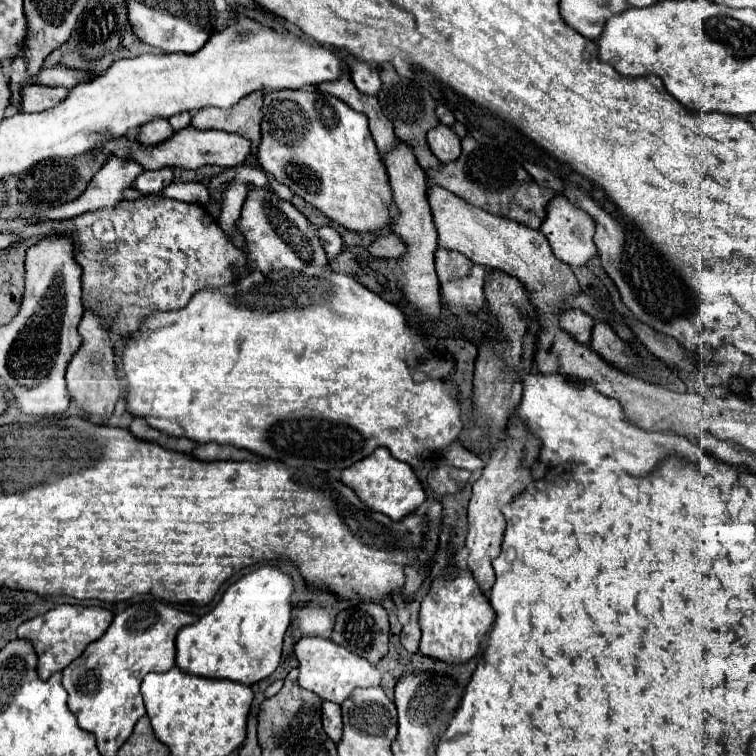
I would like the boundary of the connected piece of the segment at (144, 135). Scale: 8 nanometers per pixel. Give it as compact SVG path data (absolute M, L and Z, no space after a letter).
M158 118L158 120L150 120L146 124L142 124L142 128L136 130L136 138L146 144L146 146L152 146L152 144L158 144L160 140L166 140L174 134L174 130L170 128L168 120L166 118Z

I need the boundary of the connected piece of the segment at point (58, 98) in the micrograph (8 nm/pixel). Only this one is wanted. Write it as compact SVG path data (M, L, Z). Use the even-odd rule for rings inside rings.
M28 84L22 90L22 112L42 112L48 108L54 108L54 104L60 104L68 96L68 90L62 86L40 86L40 84Z

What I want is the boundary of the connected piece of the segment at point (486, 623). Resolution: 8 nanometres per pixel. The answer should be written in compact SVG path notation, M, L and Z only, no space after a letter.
M468 568L456 570L456 578L448 580L440 576L434 580L430 592L422 600L418 616L422 628L420 652L446 664L464 664L474 658L480 652L482 638L490 632L496 618L488 598L482 594Z

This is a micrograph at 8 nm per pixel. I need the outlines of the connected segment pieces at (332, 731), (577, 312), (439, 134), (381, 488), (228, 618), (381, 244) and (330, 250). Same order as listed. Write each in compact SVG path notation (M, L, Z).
M324 702L322 704L322 722L324 722L324 732L332 742L340 742L342 738L342 716L340 716L340 706L334 702Z
M572 308L572 310L566 310L562 312L560 316L560 326L572 334L578 342L582 344L588 344L590 338L592 338L592 328L594 328L594 318L586 312L582 312L580 308Z
M438 124L434 130L430 130L428 144L430 144L430 150L434 152L434 156L442 164L452 162L460 156L460 138L454 134L454 130L450 126Z
M376 448L364 460L352 464L350 468L342 470L340 480L350 486L372 510L390 516L392 520L402 520L406 514L420 508L426 502L426 490L422 490L422 482L418 480L416 472L406 464L396 460L386 448Z
M262 566L234 582L204 618L186 626L176 636L176 666L194 676L256 684L280 664L282 640L290 624L292 578L276 566Z
M390 232L388 236L378 236L370 244L370 254L380 258L400 258L404 252L406 252L406 244L394 232Z
M320 226L318 228L318 236L320 236L320 242L328 254L328 258L332 260L336 254L340 254L342 250L342 238L340 234L332 228L332 226Z

